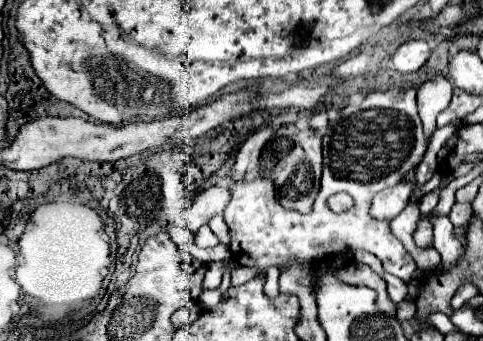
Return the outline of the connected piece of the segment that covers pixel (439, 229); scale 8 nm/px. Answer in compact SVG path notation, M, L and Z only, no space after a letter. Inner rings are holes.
M436 216L433 222L433 246L441 254L441 264L439 270L451 270L455 262L463 256L463 246L465 246L465 234L455 236L454 226L448 216Z

